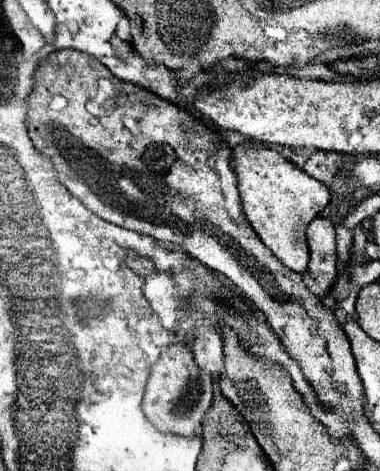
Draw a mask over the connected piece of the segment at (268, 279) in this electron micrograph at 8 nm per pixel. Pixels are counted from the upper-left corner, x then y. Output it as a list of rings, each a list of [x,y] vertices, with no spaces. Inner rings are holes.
[[[56,50],[40,60],[26,104],[26,126],[34,148],[52,160],[58,180],[76,198],[100,218],[158,240],[174,242],[204,266],[228,276],[266,314],[286,352],[296,360],[304,378],[314,388],[318,402],[346,420],[364,414],[364,386],[340,322],[306,288],[300,274],[294,274],[274,258],[246,218],[242,218],[236,178],[230,168],[232,150],[224,142],[212,140],[212,130],[206,124],[150,90],[114,78],[102,62],[80,50]]]

